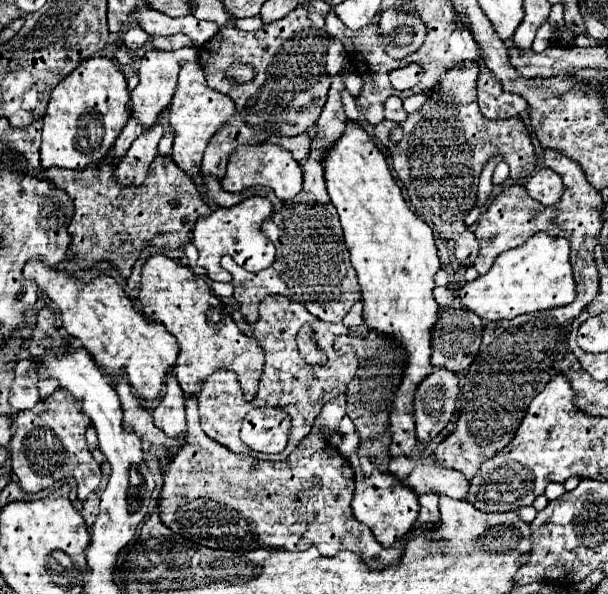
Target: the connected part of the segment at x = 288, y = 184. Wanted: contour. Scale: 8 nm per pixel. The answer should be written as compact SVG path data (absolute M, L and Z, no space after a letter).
M269 142L255 144L255 146L239 146L231 154L227 172L221 178L221 188L227 192L241 192L251 186L269 186L279 200L289 200L295 194L299 194L301 184L303 184L303 172L299 164L293 160L293 156L287 150Z

